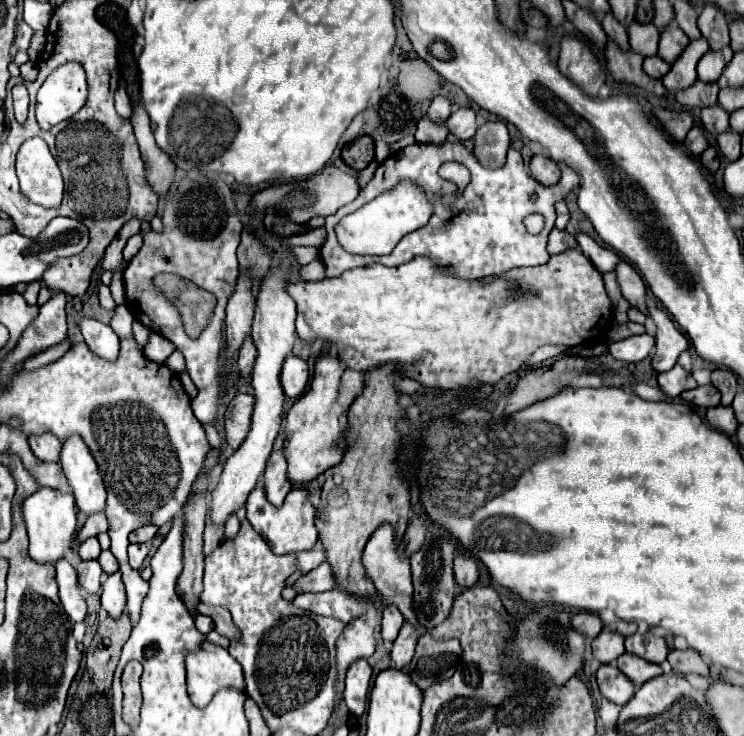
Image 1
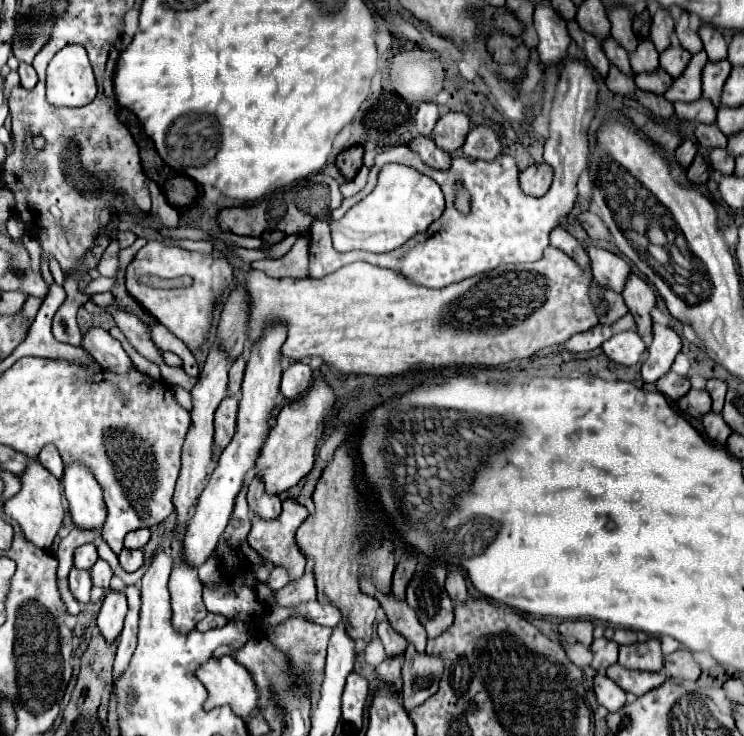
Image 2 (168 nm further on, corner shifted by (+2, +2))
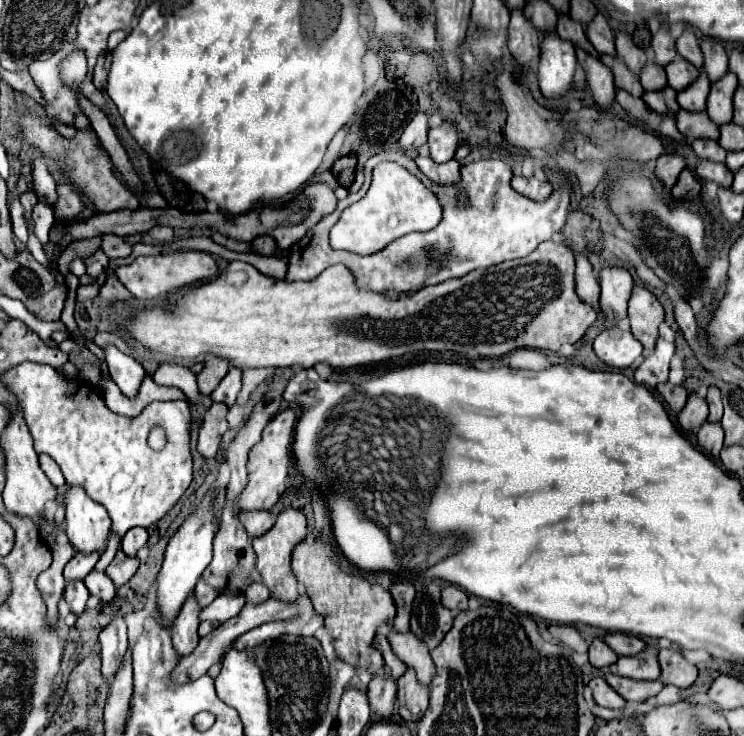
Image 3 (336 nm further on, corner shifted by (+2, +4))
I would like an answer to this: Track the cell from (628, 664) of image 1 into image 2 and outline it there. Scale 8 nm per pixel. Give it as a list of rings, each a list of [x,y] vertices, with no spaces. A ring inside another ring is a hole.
[[[620,664],[610,666],[606,670],[606,676],[612,678],[624,692],[630,692],[634,696],[642,696],[642,694],[658,688],[666,680],[666,676],[660,672],[644,674],[644,672],[636,672],[636,670],[624,670]]]

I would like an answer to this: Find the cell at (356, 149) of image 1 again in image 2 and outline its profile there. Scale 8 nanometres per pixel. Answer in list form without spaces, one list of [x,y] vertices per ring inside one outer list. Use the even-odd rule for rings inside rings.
[[[352,146],[352,148],[348,148],[348,150],[338,154],[336,166],[338,166],[340,174],[346,180],[352,180],[356,176],[356,172],[360,170],[360,166],[362,166],[362,154],[364,154],[362,146]]]

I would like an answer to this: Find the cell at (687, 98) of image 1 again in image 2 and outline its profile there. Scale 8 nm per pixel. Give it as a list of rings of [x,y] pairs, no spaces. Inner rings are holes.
[[[700,98],[696,102],[676,102],[676,116],[680,120],[688,122],[702,122],[702,124],[714,124],[716,122],[716,108],[712,102]]]

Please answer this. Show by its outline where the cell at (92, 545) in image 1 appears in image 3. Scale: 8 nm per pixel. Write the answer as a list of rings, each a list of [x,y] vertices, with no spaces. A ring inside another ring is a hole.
[[[76,552],[74,558],[64,568],[64,578],[66,580],[82,580],[96,566],[98,558],[100,558],[98,552],[92,552],[92,554]]]

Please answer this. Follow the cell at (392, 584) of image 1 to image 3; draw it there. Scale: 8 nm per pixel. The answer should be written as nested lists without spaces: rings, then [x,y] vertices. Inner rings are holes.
[[[392,628],[388,634],[388,640],[390,640],[394,654],[416,670],[418,680],[422,684],[430,684],[430,680],[434,676],[434,662],[428,654],[428,646],[410,630],[408,632],[396,632]]]

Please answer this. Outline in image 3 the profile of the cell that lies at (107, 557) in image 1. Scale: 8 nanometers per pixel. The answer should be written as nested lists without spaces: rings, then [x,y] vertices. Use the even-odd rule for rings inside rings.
[[[96,568],[84,578],[84,584],[90,590],[90,594],[96,594],[102,602],[110,602],[116,594],[116,586],[112,584],[112,580],[108,580],[108,574]]]

